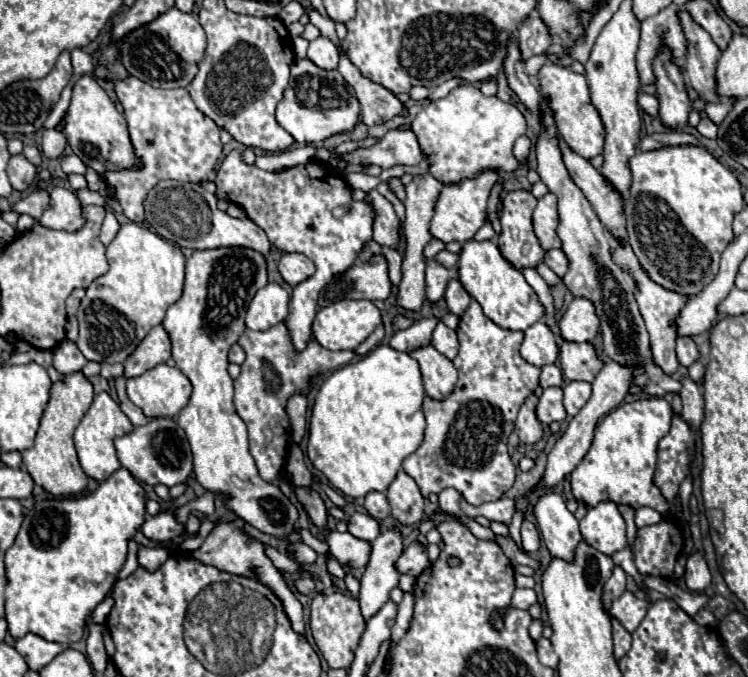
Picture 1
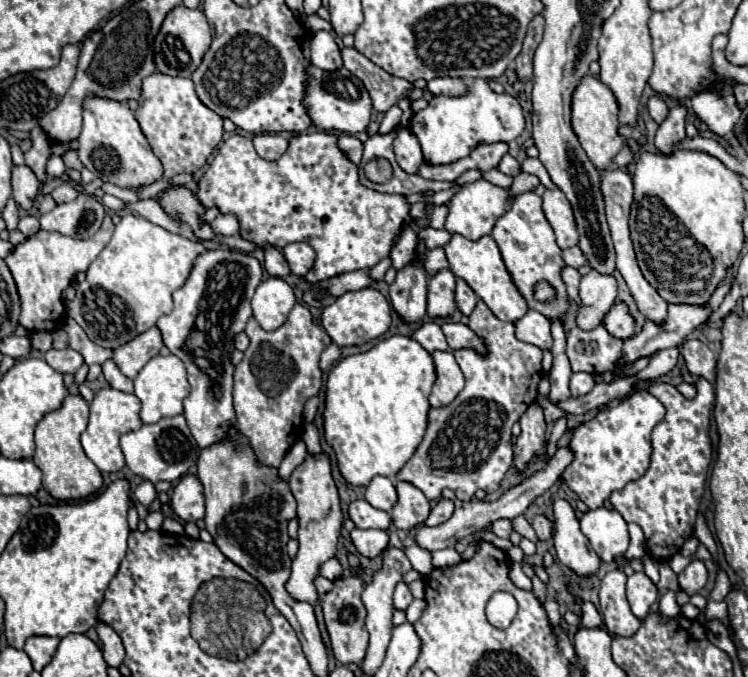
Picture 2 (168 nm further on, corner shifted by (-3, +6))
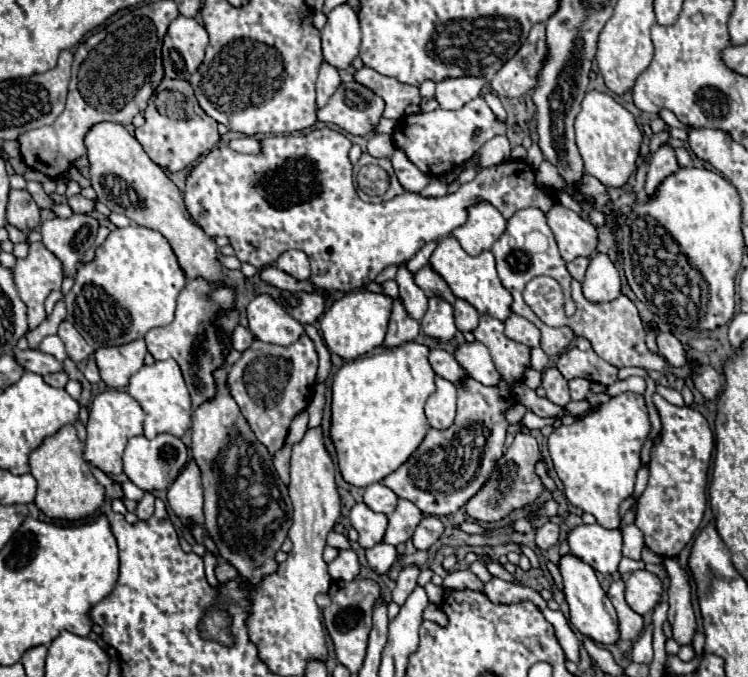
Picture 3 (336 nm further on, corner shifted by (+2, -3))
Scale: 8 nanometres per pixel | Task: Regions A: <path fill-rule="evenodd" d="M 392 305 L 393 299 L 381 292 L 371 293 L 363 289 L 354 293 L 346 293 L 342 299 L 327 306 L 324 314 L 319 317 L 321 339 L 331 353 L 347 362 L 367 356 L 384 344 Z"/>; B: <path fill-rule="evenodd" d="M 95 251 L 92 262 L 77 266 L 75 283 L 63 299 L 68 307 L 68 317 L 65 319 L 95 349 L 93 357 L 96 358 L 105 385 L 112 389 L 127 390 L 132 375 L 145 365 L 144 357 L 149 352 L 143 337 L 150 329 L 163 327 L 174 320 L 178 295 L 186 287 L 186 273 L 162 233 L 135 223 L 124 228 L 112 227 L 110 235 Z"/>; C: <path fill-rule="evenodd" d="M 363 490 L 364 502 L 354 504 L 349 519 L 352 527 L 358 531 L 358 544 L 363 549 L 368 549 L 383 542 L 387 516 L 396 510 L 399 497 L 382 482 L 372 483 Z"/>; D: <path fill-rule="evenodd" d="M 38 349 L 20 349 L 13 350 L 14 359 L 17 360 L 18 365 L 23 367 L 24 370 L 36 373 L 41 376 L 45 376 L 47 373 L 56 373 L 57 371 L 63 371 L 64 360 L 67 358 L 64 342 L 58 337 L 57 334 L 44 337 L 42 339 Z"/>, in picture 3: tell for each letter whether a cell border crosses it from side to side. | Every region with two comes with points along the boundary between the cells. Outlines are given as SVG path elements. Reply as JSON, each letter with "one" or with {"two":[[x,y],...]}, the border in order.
{"A":"one","B":{"two":[[142,338],[135,338],[115,346],[101,346],[95,350]]},"C":{"two":[[362,502],[372,510],[387,515]]},"D":{"two":[[37,349],[51,354],[61,362]]}}

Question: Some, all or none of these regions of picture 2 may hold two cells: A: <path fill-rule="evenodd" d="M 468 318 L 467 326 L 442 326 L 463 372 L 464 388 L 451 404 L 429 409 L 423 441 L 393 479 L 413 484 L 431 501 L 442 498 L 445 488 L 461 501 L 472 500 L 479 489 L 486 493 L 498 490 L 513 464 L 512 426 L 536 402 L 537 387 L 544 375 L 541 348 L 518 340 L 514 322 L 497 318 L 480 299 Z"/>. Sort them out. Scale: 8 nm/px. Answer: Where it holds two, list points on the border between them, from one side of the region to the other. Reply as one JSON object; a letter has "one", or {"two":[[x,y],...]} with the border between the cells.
{"A":{"two":[[468,324],[483,339],[487,353],[484,355],[470,348],[452,351]]}}

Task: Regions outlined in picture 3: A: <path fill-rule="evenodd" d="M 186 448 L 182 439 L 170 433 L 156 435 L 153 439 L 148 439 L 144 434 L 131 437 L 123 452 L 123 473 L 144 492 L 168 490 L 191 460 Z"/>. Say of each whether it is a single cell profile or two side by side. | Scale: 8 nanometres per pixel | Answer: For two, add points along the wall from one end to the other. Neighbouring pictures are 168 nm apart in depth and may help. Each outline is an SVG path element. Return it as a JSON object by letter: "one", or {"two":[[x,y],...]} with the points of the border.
{"A":"one"}

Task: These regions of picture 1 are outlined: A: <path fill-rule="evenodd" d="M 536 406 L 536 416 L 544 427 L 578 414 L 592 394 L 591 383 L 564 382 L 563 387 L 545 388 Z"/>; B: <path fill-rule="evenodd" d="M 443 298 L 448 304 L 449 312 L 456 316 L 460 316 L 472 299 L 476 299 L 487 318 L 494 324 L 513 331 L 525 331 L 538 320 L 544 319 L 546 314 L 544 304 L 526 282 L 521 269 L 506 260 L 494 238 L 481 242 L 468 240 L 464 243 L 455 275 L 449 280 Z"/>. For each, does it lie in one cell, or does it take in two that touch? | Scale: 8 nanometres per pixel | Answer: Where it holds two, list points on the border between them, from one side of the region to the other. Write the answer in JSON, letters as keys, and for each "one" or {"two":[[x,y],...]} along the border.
{"A":{"two":[[562,387],[562,405],[567,415]]},"B":{"two":[[455,274],[463,288],[473,298]]}}

